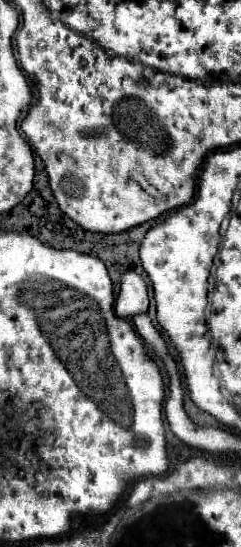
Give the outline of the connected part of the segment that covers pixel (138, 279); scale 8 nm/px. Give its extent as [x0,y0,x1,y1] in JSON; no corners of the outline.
[116,272,148,318]

